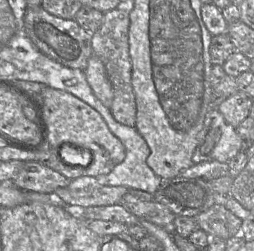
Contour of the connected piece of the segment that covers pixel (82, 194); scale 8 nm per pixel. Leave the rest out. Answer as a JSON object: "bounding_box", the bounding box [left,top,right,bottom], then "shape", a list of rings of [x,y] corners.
{"bounding_box":[52,176,128,208],"shape":[[[82,176],[52,194],[68,205],[86,208],[118,204],[128,191],[124,186],[105,186],[99,184],[94,177]]]}

